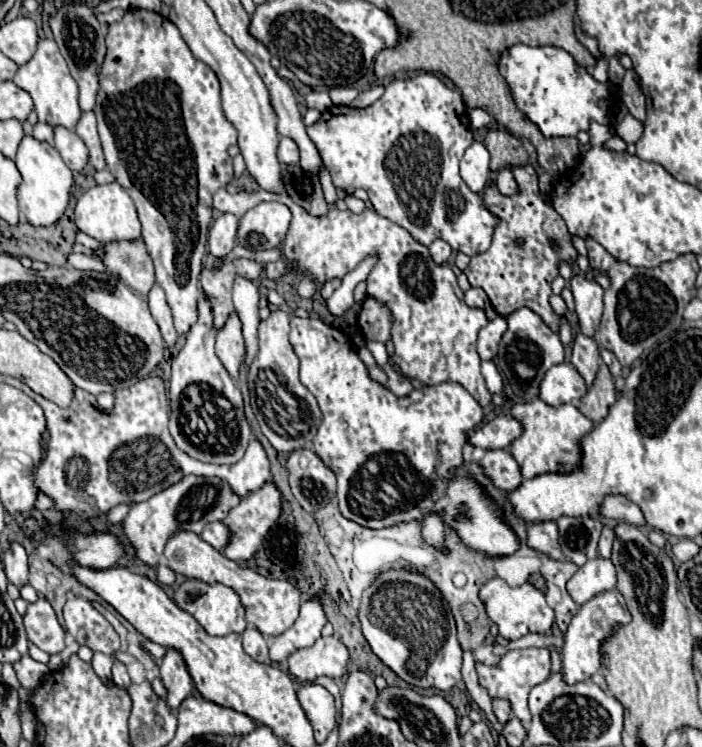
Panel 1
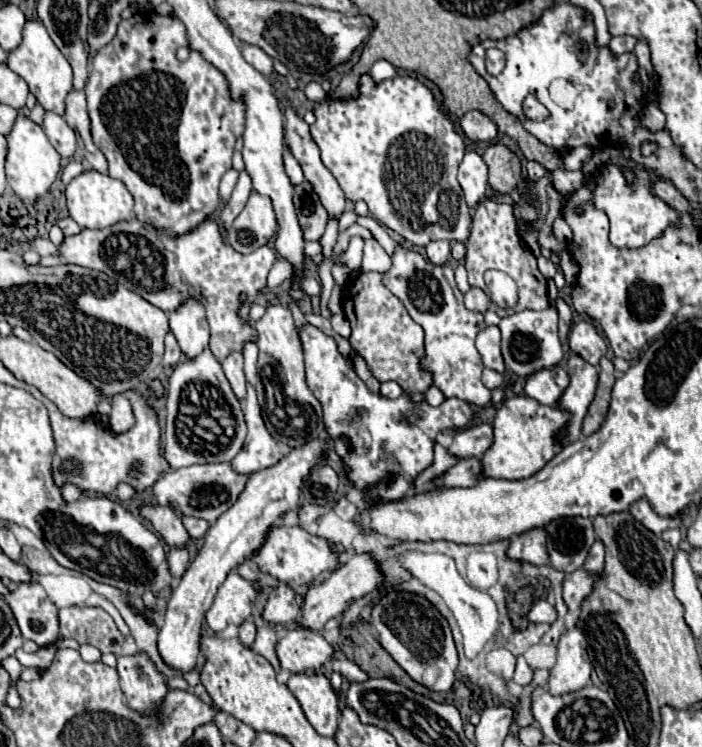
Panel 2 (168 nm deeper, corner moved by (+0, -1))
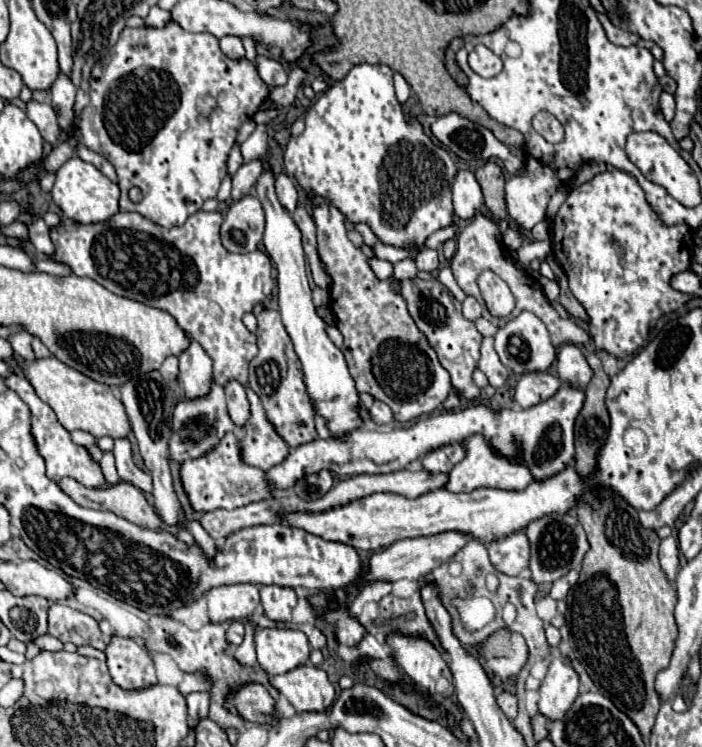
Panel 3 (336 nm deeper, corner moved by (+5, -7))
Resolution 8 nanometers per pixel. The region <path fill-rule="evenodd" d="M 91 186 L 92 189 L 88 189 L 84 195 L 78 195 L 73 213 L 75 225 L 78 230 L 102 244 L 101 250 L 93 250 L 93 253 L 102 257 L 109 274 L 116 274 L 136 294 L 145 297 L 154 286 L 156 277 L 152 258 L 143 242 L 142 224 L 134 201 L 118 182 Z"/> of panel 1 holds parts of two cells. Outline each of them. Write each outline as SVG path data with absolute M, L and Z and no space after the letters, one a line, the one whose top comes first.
M118 182L109 185L92 184L84 195L78 195L74 208L74 221L78 230L96 239L102 245L120 241L141 241L142 224L138 217L134 201Z
M143 240L103 244L101 250L93 253L102 257L110 275L119 276L119 280L141 297L147 296L154 286L155 269Z

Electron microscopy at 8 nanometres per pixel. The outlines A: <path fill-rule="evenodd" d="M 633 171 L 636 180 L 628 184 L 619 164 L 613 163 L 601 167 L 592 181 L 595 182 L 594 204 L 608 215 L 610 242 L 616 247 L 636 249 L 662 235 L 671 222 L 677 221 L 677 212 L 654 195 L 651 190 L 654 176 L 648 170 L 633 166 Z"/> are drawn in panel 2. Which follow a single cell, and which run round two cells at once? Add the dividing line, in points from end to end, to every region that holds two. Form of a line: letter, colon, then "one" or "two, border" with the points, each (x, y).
A: one

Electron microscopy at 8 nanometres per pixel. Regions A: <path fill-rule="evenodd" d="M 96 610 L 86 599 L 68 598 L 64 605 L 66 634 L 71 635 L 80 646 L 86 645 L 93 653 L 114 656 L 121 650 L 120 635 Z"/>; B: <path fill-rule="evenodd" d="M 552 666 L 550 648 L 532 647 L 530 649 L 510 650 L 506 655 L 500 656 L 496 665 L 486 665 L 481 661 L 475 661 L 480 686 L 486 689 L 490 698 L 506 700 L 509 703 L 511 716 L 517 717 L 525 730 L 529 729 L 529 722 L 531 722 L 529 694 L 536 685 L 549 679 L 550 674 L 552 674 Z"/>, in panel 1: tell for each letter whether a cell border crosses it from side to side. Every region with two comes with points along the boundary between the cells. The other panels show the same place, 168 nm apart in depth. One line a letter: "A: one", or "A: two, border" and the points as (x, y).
A: one
B: one

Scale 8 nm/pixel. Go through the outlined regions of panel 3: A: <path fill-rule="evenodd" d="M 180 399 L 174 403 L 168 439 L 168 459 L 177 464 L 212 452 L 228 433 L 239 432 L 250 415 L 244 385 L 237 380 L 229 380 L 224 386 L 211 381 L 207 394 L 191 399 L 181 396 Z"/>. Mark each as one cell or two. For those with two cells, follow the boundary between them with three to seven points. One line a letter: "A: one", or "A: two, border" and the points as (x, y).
A: two, border (224, 386), (223, 392), (228, 415), (239, 430)

